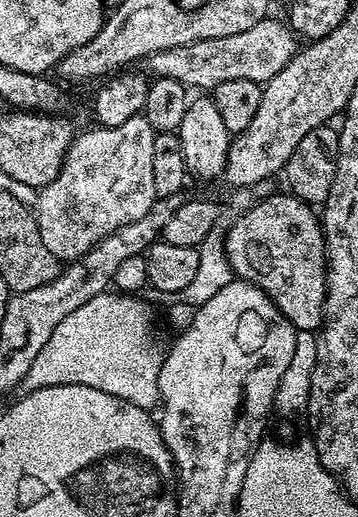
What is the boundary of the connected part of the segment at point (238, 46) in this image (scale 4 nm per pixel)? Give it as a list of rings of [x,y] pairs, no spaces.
[[[266,18],[255,22],[255,26],[250,26],[248,30],[243,30],[243,34],[227,34],[227,38],[207,38],[199,42],[191,42],[183,46],[175,46],[167,50],[159,50],[147,58],[147,65],[153,71],[154,77],[162,76],[163,78],[175,78],[186,88],[190,90],[212,90],[219,86],[219,82],[231,82],[235,78],[247,78],[251,82],[264,85],[266,80],[275,78],[287,62],[299,51],[299,40],[288,23],[281,24],[274,18]]]

